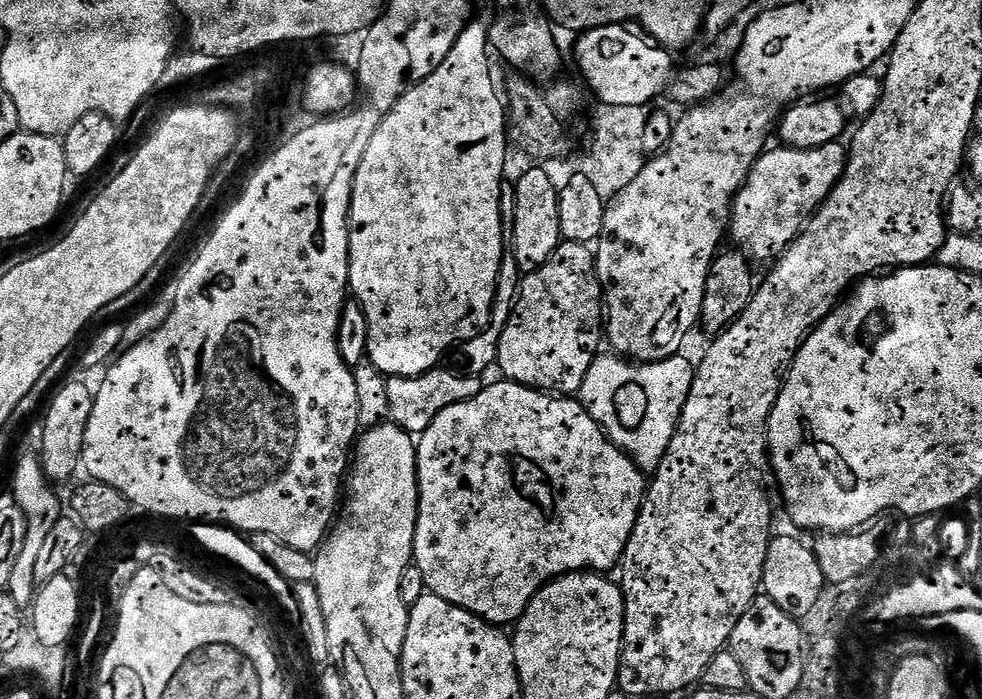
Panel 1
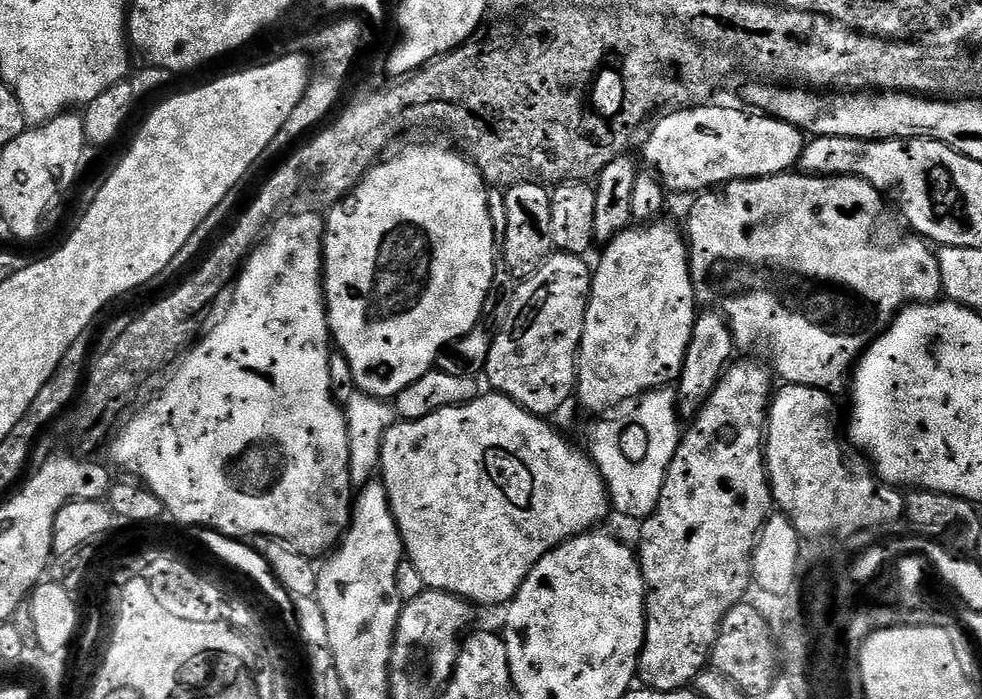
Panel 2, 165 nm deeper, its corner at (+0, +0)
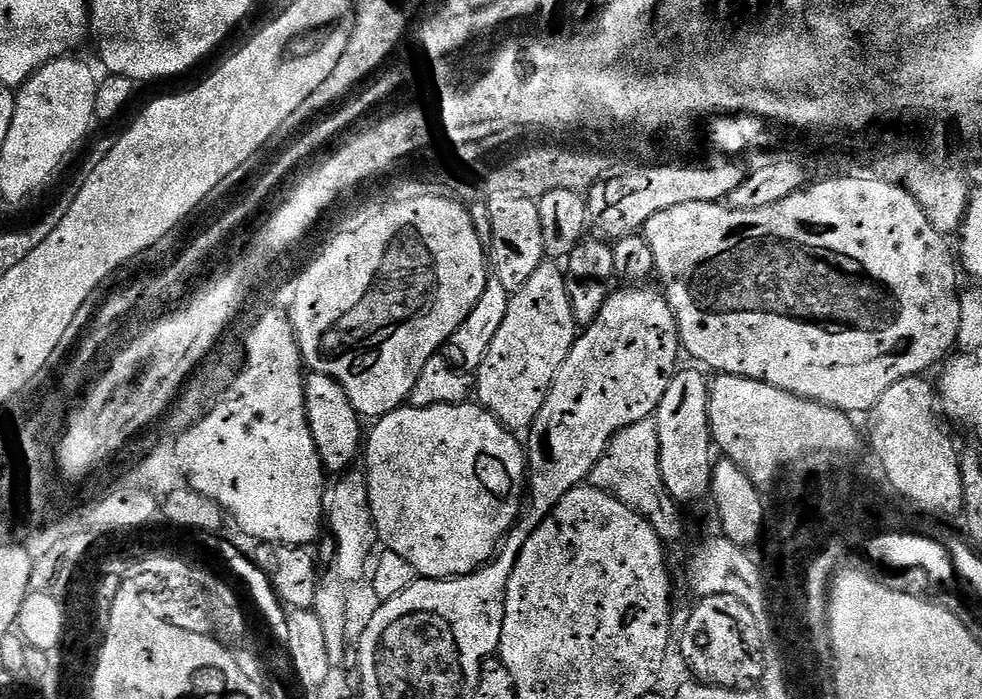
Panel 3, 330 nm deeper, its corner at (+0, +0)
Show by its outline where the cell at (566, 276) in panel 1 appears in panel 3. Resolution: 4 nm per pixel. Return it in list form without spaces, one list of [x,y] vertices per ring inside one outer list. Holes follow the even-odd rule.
[[[545,262],[530,274],[530,282],[522,286],[508,301],[506,322],[494,334],[494,342],[490,342],[490,350],[486,350],[486,358],[480,369],[474,374],[474,396],[481,408],[485,408],[505,428],[520,434],[531,429],[538,418],[542,406],[552,389],[558,370],[562,370],[562,362],[570,354],[578,335],[576,311],[572,309],[572,295],[568,292],[569,281],[566,272],[556,262]]]

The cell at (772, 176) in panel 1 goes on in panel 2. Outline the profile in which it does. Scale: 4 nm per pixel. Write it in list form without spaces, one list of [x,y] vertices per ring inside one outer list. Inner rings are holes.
[[[785,174],[783,176],[763,176],[760,180],[734,180],[719,190],[708,190],[697,195],[688,212],[688,265],[692,275],[692,285],[696,291],[696,303],[708,310],[724,315],[737,349],[761,348],[772,359],[770,368],[784,384],[801,384],[811,388],[832,390],[840,379],[853,371],[864,349],[892,322],[893,316],[901,308],[910,304],[931,304],[941,299],[944,283],[940,269],[940,257],[930,247],[929,241],[915,235],[903,236],[888,225],[884,213],[884,200],[879,188],[860,176],[820,176],[807,174]]]

